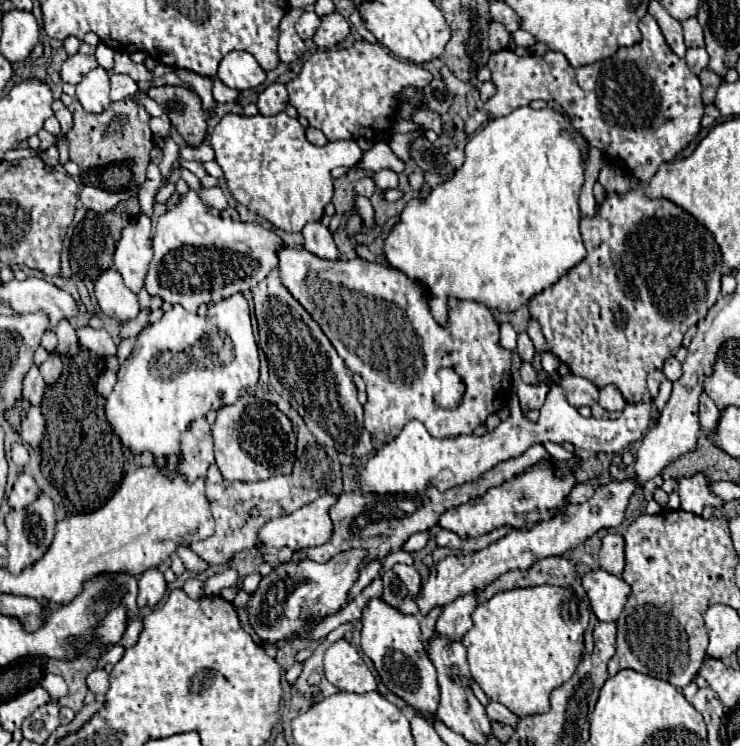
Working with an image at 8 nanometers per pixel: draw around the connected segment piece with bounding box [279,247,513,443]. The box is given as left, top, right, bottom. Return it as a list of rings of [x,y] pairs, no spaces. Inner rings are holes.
[[[285,247],[279,253],[279,271],[283,285],[321,325],[323,333],[337,349],[347,369],[351,373],[359,373],[365,381],[365,429],[371,433],[371,437],[377,439],[377,443],[393,441],[403,429],[403,425],[407,425],[407,421],[411,419],[421,421],[431,433],[431,437],[439,439],[451,439],[463,433],[473,433],[485,423],[487,415],[497,413],[503,405],[507,405],[511,395],[513,353],[499,345],[499,323],[493,319],[491,311],[483,303],[449,299],[449,321],[445,327],[441,327],[429,311],[429,303],[423,289],[415,281],[405,277],[401,271],[383,263],[371,263],[361,257],[355,257],[351,261],[327,261],[315,257],[305,249]],[[441,367],[453,367],[467,387],[463,403],[457,409],[441,409],[433,401],[435,375]]]

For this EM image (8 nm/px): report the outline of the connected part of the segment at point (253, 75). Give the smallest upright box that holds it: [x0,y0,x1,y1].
[217,51,265,89]

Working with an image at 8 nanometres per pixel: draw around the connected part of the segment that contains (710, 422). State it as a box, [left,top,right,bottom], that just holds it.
[699,393,721,433]

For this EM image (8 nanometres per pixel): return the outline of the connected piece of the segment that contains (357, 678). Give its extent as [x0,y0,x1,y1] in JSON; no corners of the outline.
[323,639,377,693]

